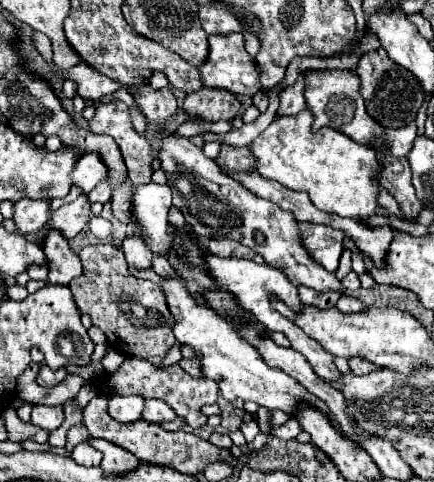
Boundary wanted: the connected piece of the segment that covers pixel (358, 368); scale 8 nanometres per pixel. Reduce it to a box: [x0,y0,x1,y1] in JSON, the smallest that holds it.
[349,358,381,376]

